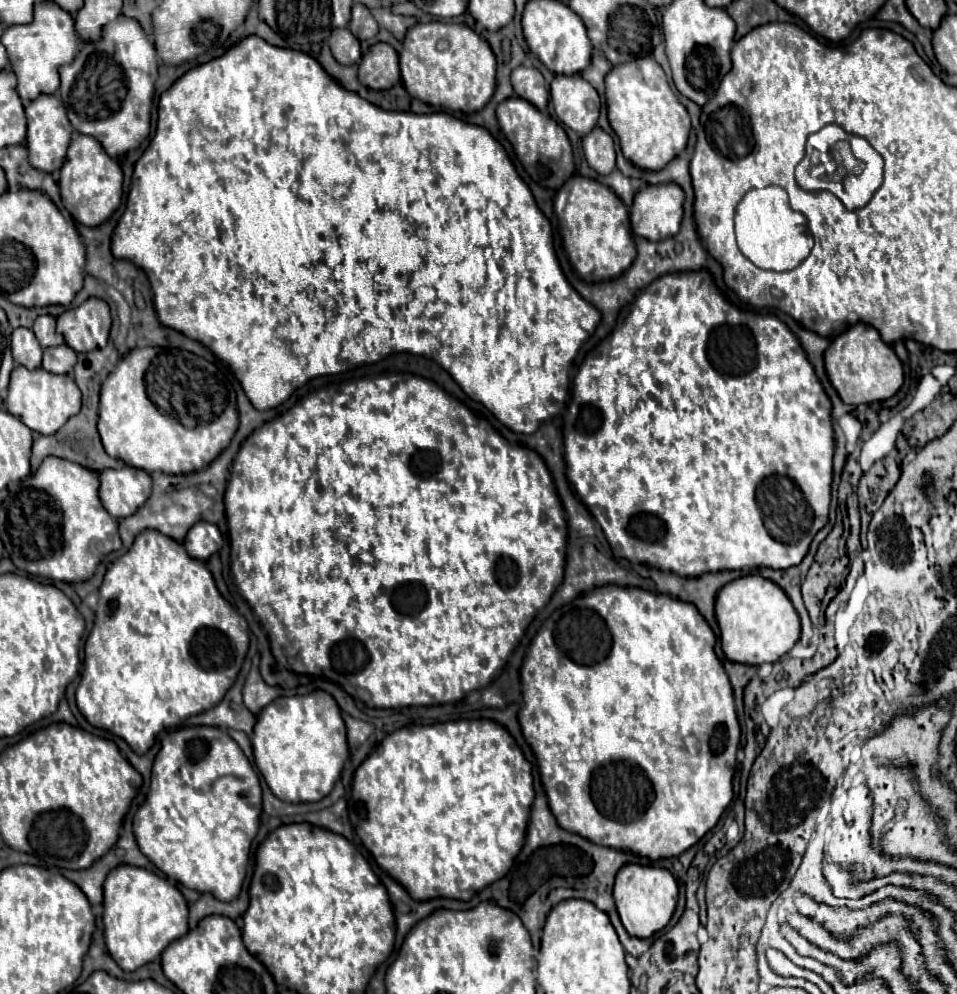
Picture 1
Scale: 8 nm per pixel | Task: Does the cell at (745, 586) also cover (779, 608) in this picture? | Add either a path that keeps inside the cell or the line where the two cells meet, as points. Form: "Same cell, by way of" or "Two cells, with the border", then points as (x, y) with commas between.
Same cell, by way of (758, 606)

